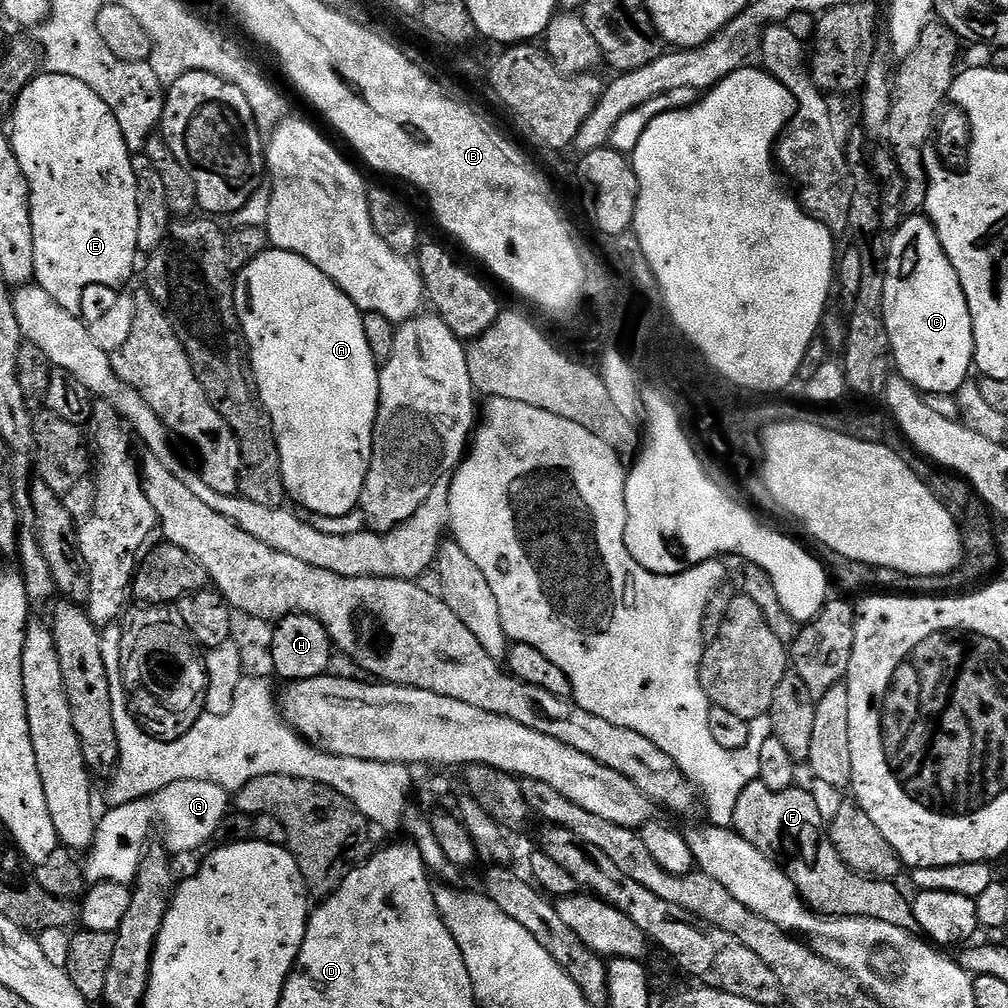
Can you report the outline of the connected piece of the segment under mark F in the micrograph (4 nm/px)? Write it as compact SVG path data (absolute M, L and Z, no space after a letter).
M755 779L742 790L738 798L738 806L734 806L734 818L730 822L731 827L746 842L750 842L762 854L766 854L771 860L776 861L779 868L788 873L790 882L800 892L804 903L813 912L819 912L822 916L861 916L862 918L874 918L878 922L890 922L890 926L898 926L902 930L912 932L917 927L913 912L913 901L903 896L890 880L874 880L871 876L860 876L851 872L842 862L838 850L834 850L832 841L829 840L825 828L826 822L822 814L818 814L818 805L815 804L811 791L807 787L793 786L786 790L770 790L760 779Z

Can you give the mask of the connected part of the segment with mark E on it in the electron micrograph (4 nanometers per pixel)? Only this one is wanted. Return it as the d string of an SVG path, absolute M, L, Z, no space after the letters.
M40 74L31 82L14 100L12 112L12 128L10 127L10 139L12 149L18 158L18 166L22 166L22 174L28 183L30 190L30 210L32 211L32 225L34 226L34 270L36 271L34 280L62 310L70 310L79 313L80 303L84 300L84 291L92 288L95 284L101 284L104 288L120 288L132 276L132 271L136 268L136 258L138 258L138 182L135 180L134 168L131 166L133 153L129 152L126 142L122 138L122 130L106 102L86 86L86 82L78 82L78 78L66 78L62 74Z

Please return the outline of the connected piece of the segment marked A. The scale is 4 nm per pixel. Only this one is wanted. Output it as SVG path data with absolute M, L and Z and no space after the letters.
M272 248L254 258L242 269L234 280L236 289L236 313L240 319L240 328L244 332L244 342L248 346L251 365L254 367L255 387L262 391L262 407L272 417L272 427L278 430L278 445L280 447L280 461L282 462L282 478L284 490L305 508L303 511L314 515L348 515L357 511L362 494L362 486L366 482L366 474L370 470L372 461L372 431L376 425L376 411L380 401L380 368L374 354L370 354L370 342L366 342L364 318L356 303L353 302L333 280L326 278L318 266L306 262L293 252L283 252Z

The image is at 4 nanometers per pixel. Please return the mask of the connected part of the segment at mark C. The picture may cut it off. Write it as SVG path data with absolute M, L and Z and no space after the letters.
M924 214L903 218L892 245L887 245L884 270L884 321L894 368L917 392L952 398L970 378L976 358L970 306L931 220Z

